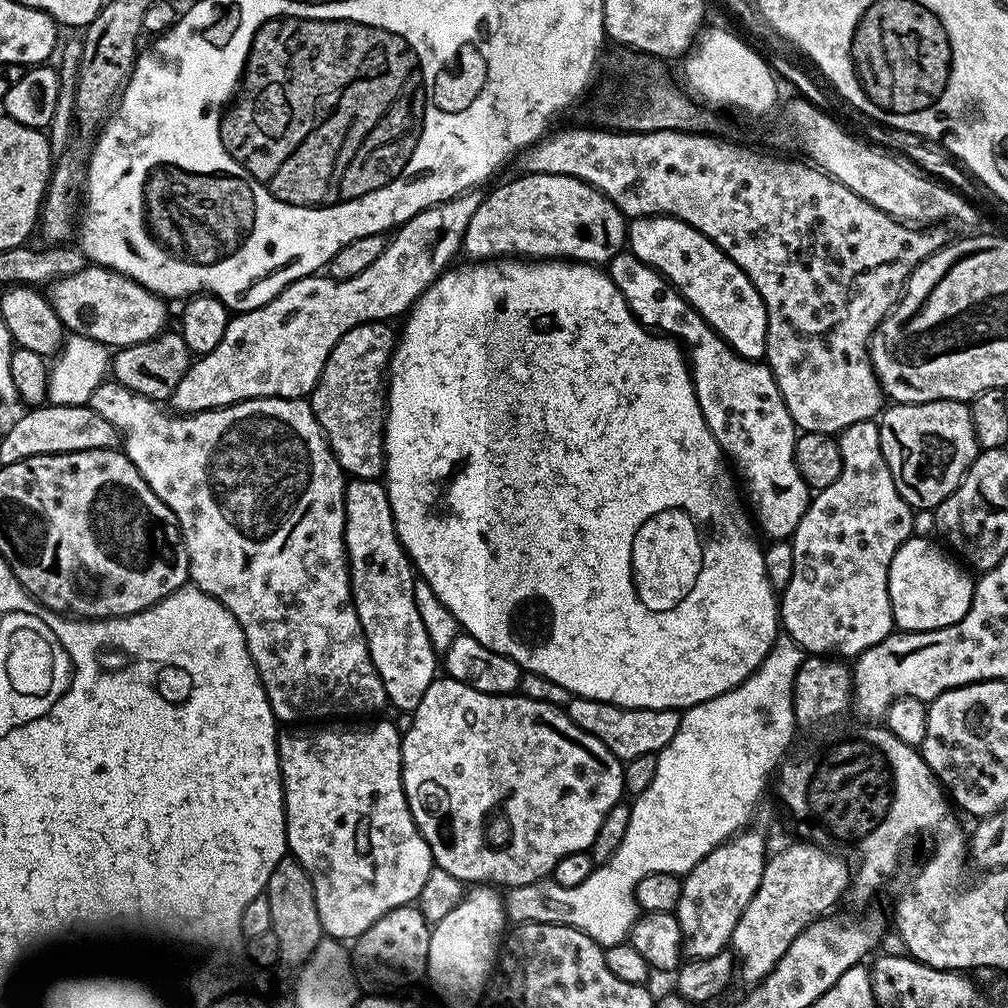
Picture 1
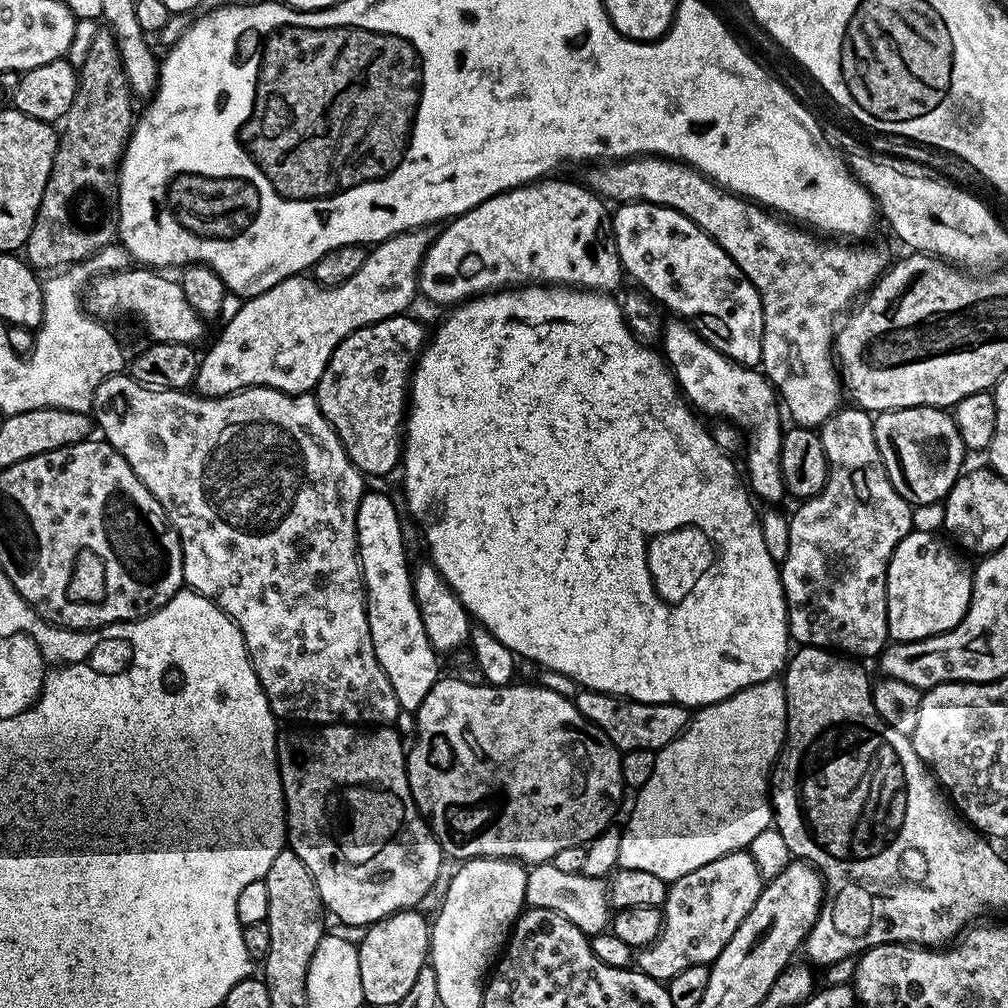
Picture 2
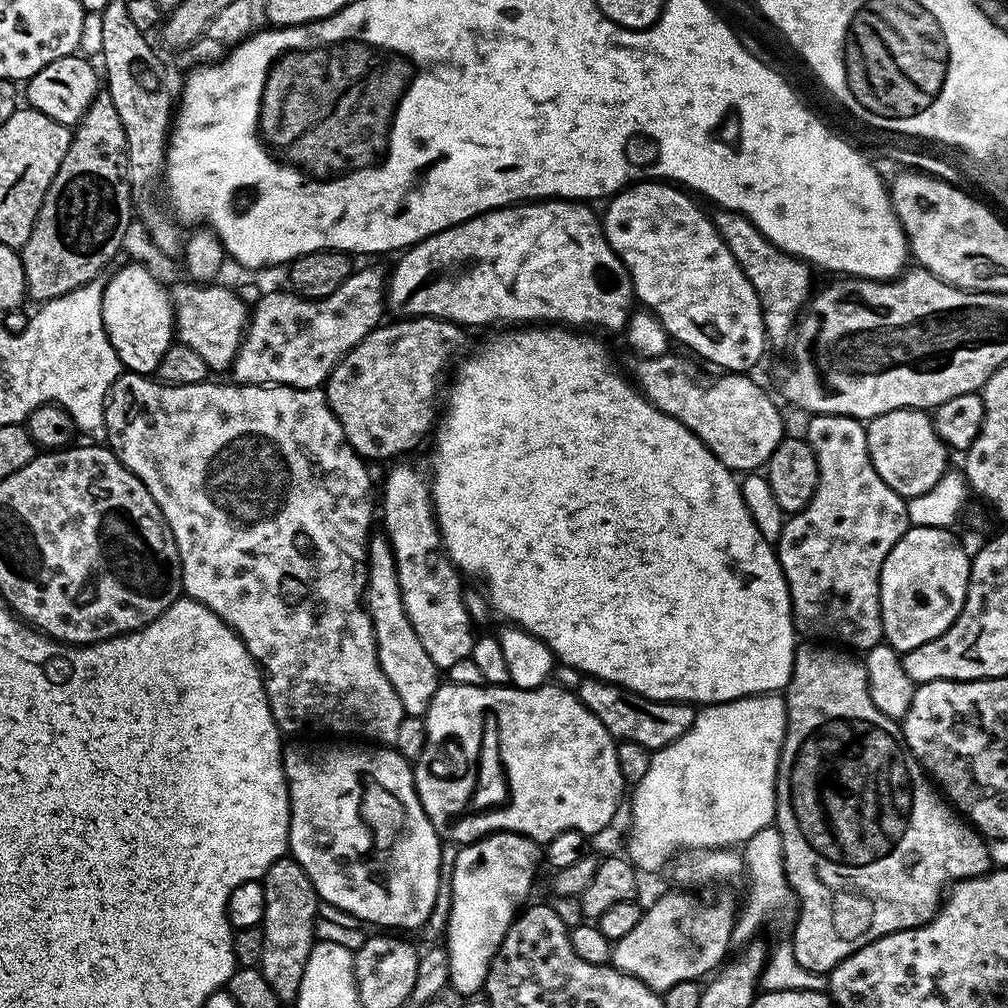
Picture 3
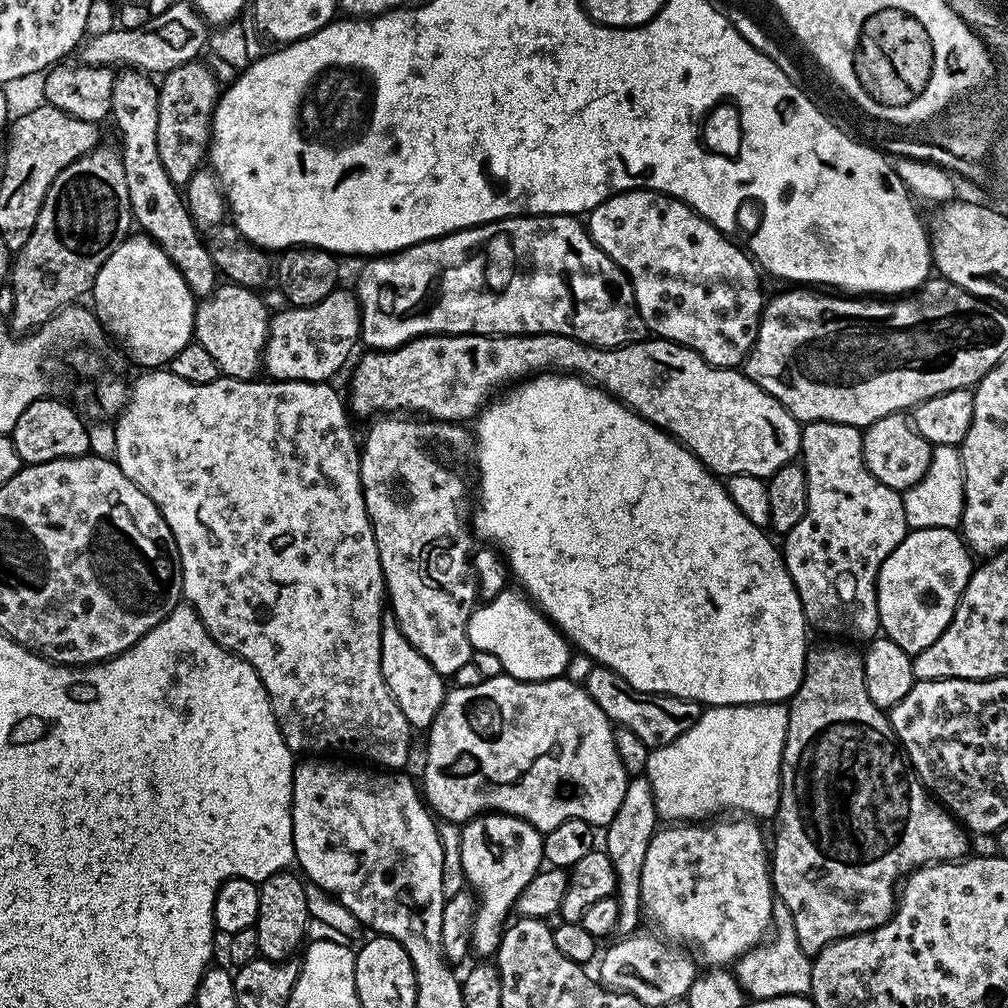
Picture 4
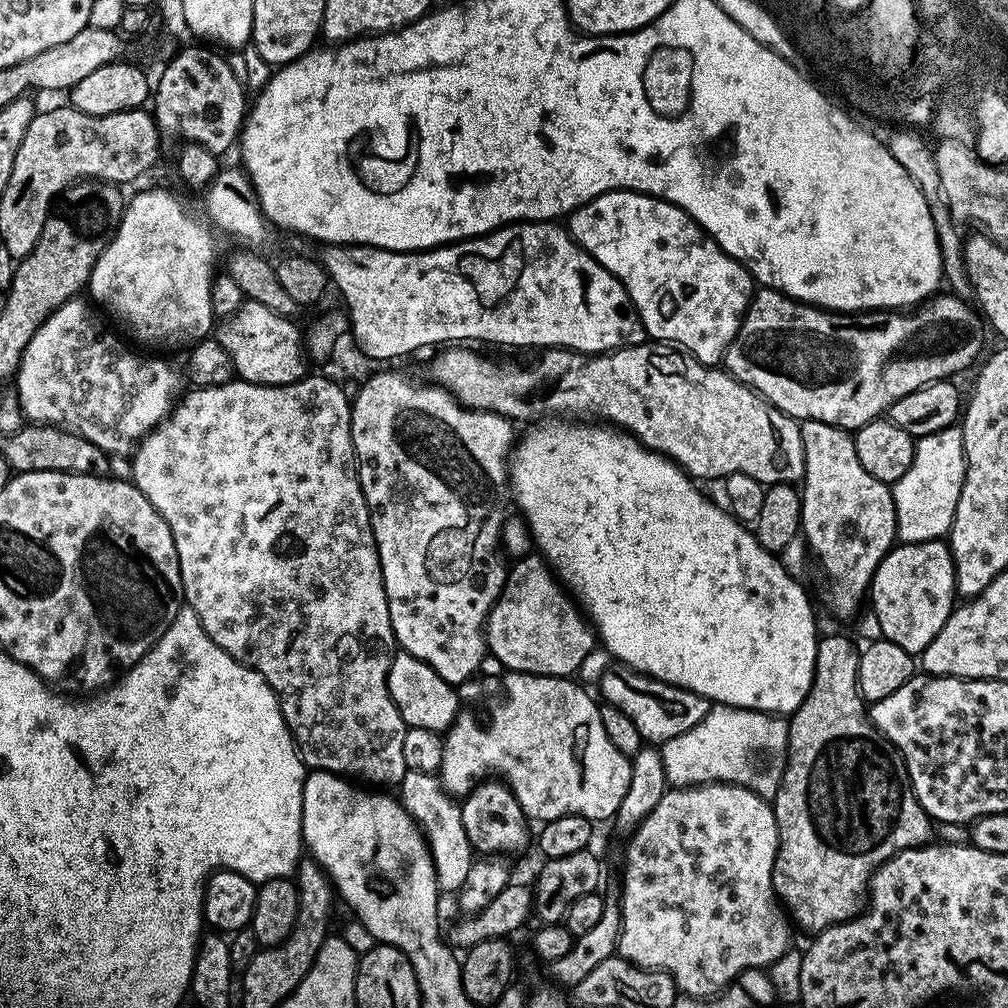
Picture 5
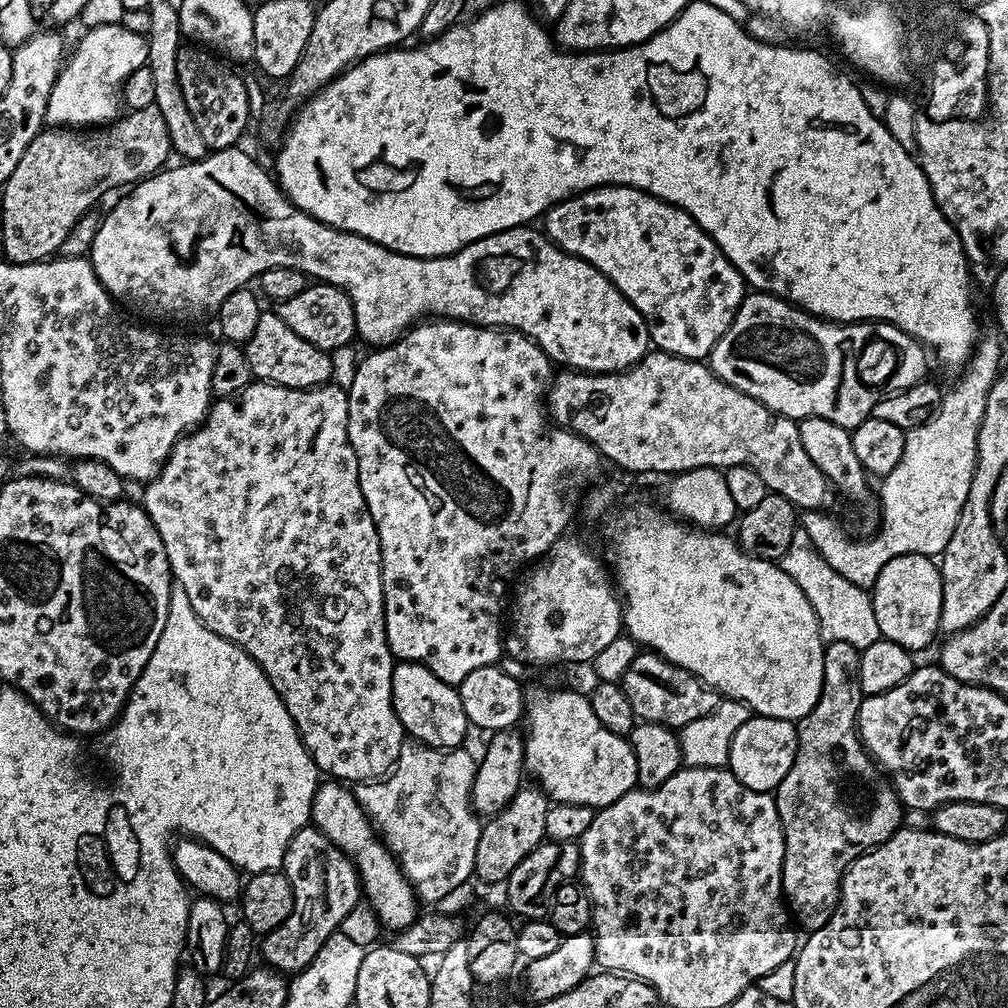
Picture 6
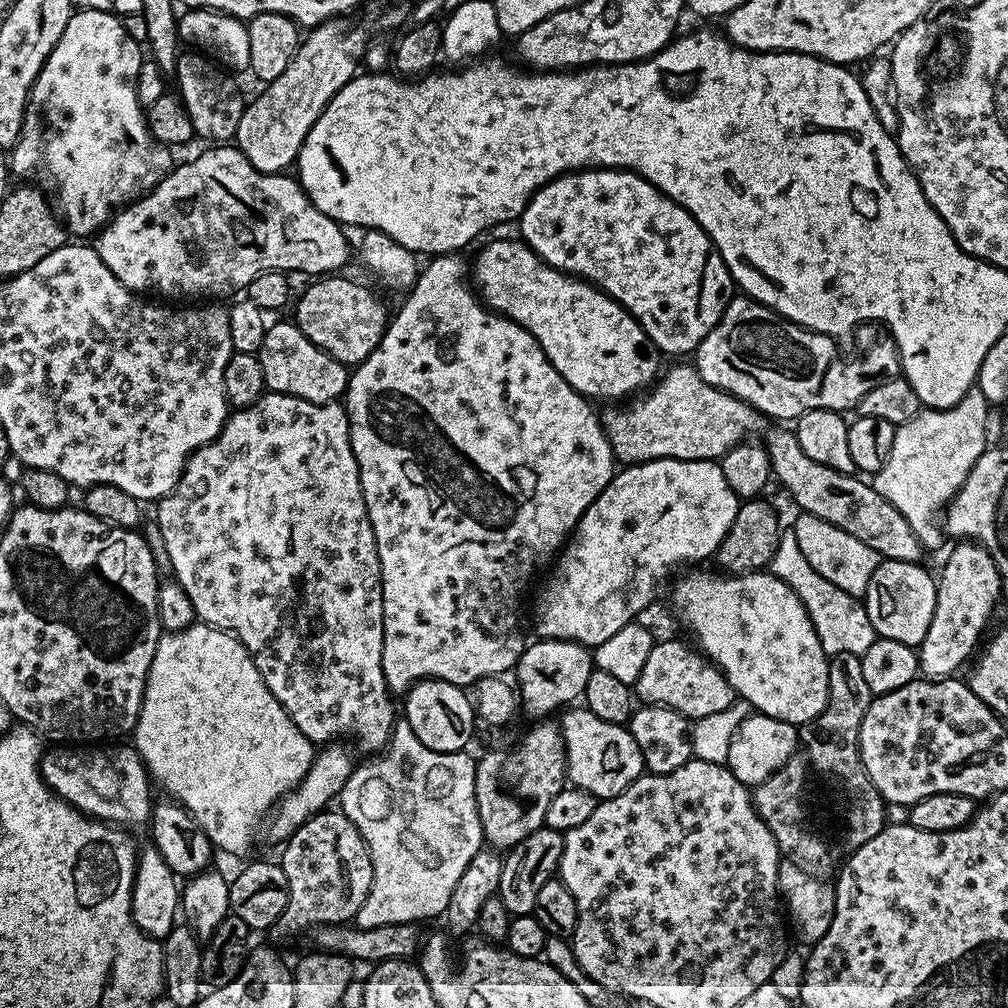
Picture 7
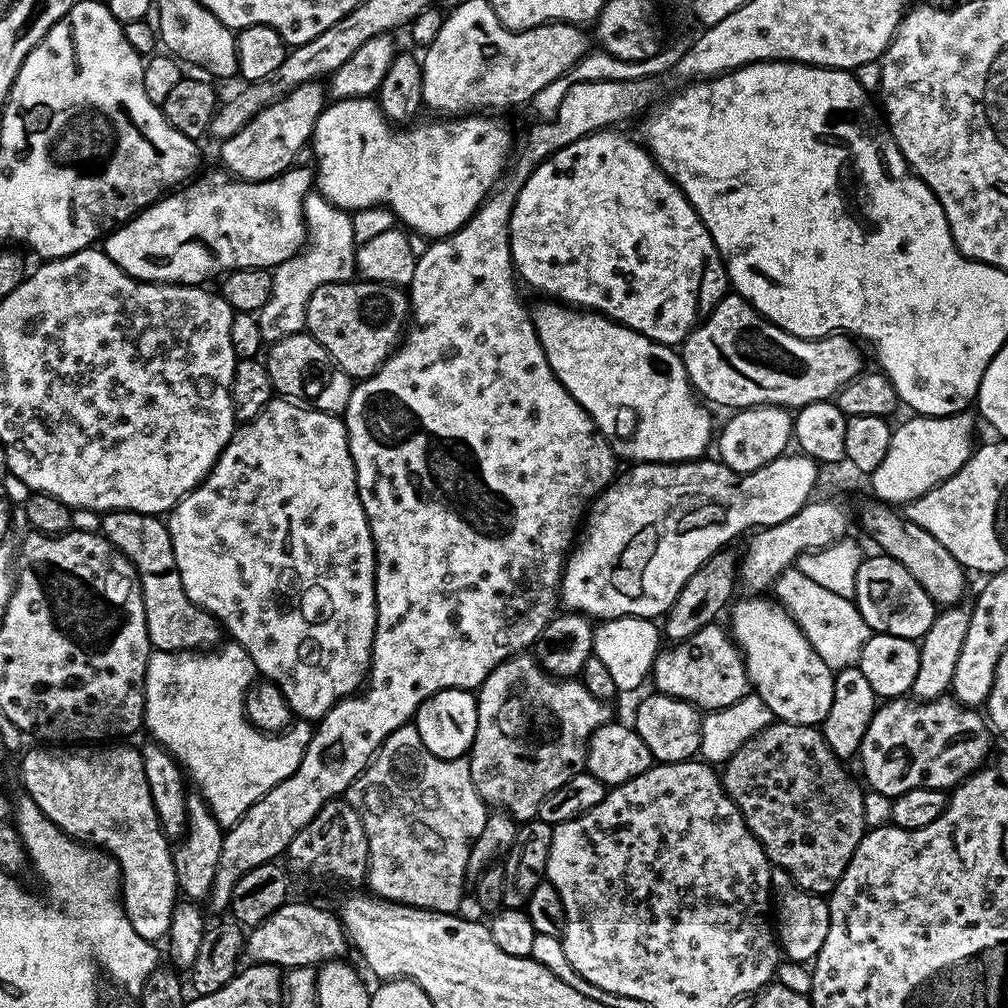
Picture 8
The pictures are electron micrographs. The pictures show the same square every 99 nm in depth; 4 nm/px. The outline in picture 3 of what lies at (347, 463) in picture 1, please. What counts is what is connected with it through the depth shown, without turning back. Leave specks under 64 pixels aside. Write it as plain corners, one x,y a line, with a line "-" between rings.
409,316
391,322
393,324
381,323
370,334
366,334
362,342
358,342
336,363
326,381
328,409
332,411
334,418
338,418
348,445
356,451
357,456
368,462
395,461
403,457
400,456
403,452
414,451
423,442
424,435
433,431
438,420
436,391
440,388
440,379
443,378
448,363
450,368
453,361
465,351
465,329
452,320
439,320
433,316

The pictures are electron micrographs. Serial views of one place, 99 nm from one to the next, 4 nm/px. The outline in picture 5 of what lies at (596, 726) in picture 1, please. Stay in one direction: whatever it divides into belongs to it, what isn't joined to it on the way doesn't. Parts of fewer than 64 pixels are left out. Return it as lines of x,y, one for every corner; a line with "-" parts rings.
619,662
613,663
606,674
602,674
598,691
604,695
603,703
618,706
618,710
622,710
622,714
629,716
634,726
638,726
640,737
652,746
662,746
670,738
678,738
678,734
686,734
686,730
698,726
698,722
706,718
710,707
705,696
656,680
653,676
643,676

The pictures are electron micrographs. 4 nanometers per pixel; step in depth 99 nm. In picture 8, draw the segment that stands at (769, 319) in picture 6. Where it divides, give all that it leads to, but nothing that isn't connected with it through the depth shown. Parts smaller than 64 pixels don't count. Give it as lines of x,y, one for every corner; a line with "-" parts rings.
726,294
714,306
712,313
705,320
701,320
684,340
682,359
693,389
709,405
721,404
722,407
728,408
727,410
739,410
756,408
760,404
776,404
779,408
799,410
810,402
832,400
836,393
846,386
846,382
860,375
862,365
856,344
855,339
844,334
823,336
820,340
795,336
767,320
755,306
743,300
739,294

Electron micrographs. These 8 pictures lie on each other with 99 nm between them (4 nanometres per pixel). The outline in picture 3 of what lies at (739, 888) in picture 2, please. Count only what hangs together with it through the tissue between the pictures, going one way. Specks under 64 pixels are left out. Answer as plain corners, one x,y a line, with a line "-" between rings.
676,891
680,892
668,892
665,896
658,897
649,908
645,907
640,913
638,926
634,926
634,930
630,930
626,938
617,940
612,945
611,967
638,978
648,988
653,988
655,992
661,994
670,986
678,986
678,982
699,981
700,976
707,977
715,973
725,963
730,952
731,928
736,922
738,913
737,902
735,904
728,896
704,901
694,897
696,895
691,891

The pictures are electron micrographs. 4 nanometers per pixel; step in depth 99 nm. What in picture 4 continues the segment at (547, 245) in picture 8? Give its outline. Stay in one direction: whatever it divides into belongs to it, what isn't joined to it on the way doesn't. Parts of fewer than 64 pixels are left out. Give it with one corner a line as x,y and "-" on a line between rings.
646,188
620,192
604,200
587,213
586,227
592,241
628,276
636,309
649,333
692,348
707,364
719,368
743,365
752,349
766,303
766,296
760,293
761,273
745,249
744,253
732,238
713,226
706,217
698,215
688,204
663,192
649,192

